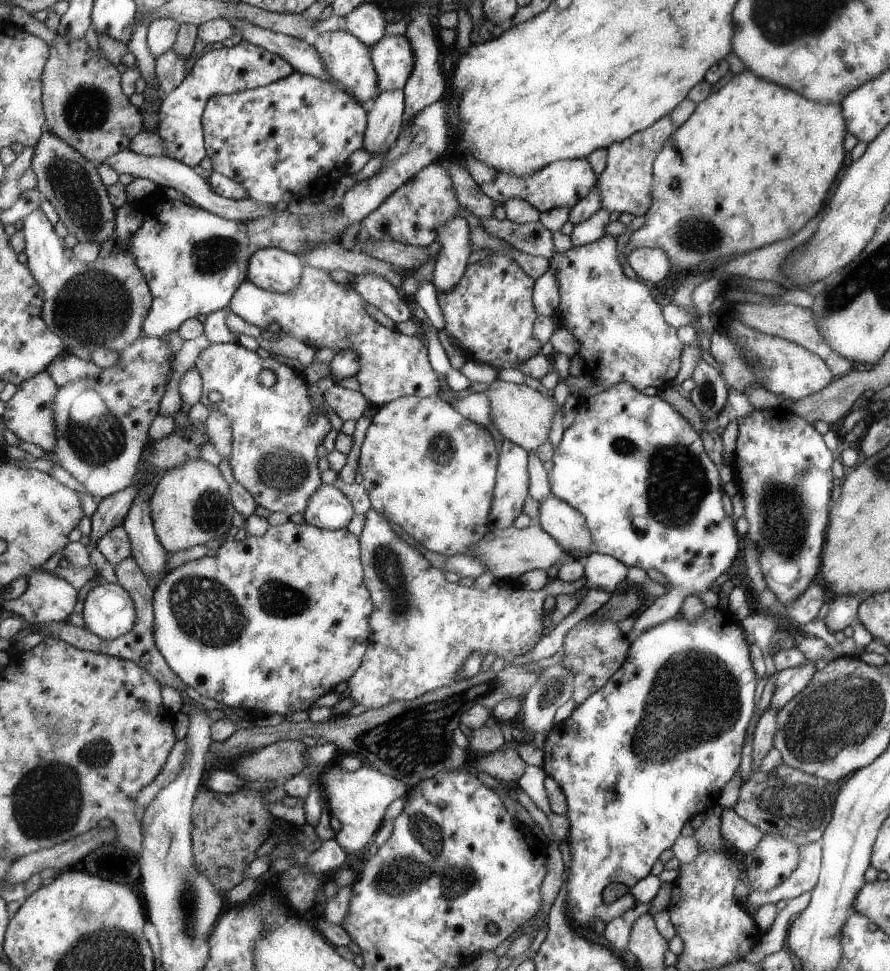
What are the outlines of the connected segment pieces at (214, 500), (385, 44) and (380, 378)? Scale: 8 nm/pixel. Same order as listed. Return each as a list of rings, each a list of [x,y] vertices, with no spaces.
[[[194,458],[178,468],[165,472],[150,498],[150,514],[156,536],[169,554],[185,551],[196,545],[204,545],[208,540],[228,538],[226,532],[230,530],[230,520],[234,514],[233,500],[230,500],[228,482],[222,478],[220,470],[202,458]]]
[[[383,36],[373,44],[372,59],[377,69],[377,86],[380,91],[404,89],[413,71],[414,55],[410,41],[404,36]]]
[[[304,265],[301,280],[292,290],[270,292],[247,279],[237,289],[229,307],[244,321],[262,330],[269,330],[272,324],[278,324],[281,330],[316,350],[325,346],[336,352],[355,350],[359,358],[359,371],[356,374],[359,390],[374,406],[384,407],[406,395],[441,395],[442,374],[431,368],[427,342],[421,334],[404,336],[399,331],[384,328],[366,312],[364,302],[357,289],[350,284],[336,283],[328,271]]]

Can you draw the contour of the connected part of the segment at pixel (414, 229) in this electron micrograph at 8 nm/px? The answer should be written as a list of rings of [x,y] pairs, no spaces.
[[[437,163],[422,168],[410,181],[401,184],[380,207],[361,220],[354,251],[360,251],[369,241],[428,247],[437,240],[438,228],[458,217],[458,210],[462,208],[452,177]]]

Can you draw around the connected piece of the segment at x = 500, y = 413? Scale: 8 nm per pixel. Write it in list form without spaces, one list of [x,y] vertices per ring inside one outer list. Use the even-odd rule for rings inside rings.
[[[498,378],[489,384],[488,392],[484,394],[491,406],[491,430],[500,439],[511,440],[528,452],[536,451],[542,443],[547,442],[557,409],[554,397],[547,397],[526,383],[516,384]]]

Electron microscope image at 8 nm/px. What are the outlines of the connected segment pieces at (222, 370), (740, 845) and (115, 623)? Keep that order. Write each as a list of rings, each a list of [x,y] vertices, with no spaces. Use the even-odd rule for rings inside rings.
[[[214,343],[208,346],[196,362],[198,374],[203,381],[203,394],[200,402],[209,410],[220,410],[226,414],[232,427],[232,451],[230,466],[235,480],[252,496],[258,505],[273,512],[284,512],[288,517],[295,512],[303,514],[310,498],[320,487],[320,470],[316,450],[324,444],[326,436],[332,431],[330,420],[322,406],[312,406],[308,394],[308,382],[294,367],[278,364],[272,355],[259,357],[258,353],[247,350],[239,343]],[[264,370],[272,370],[276,375],[275,382],[270,387],[264,387],[258,380],[258,375]],[[219,392],[221,398],[212,402],[209,395]]]
[[[733,808],[723,810],[721,834],[726,845],[736,848],[744,856],[748,856],[765,836],[758,828],[740,818]]]
[[[121,582],[102,583],[87,596],[84,619],[87,627],[105,640],[124,636],[137,622],[137,609],[128,588]]]

